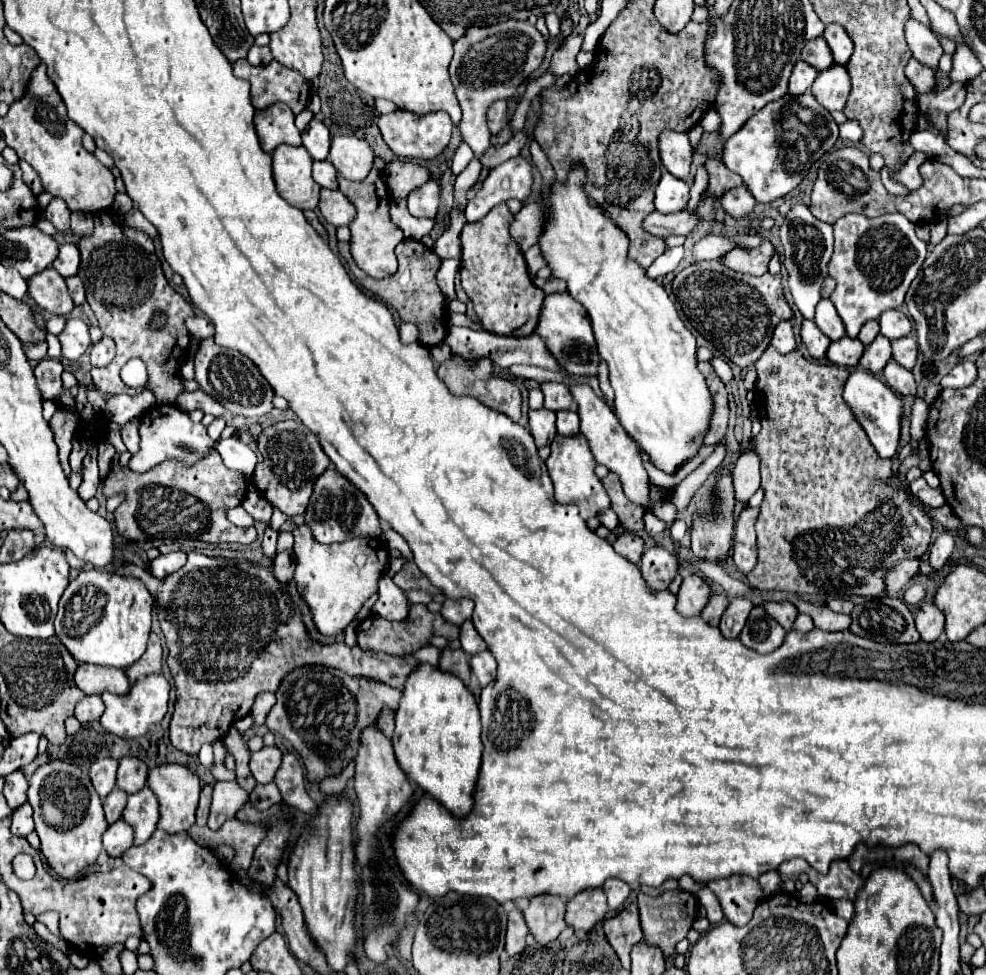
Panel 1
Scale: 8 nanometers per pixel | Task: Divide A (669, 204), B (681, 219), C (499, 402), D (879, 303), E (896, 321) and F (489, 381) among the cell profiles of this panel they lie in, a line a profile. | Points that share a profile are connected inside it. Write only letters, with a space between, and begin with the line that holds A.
A
B
C F
D
E

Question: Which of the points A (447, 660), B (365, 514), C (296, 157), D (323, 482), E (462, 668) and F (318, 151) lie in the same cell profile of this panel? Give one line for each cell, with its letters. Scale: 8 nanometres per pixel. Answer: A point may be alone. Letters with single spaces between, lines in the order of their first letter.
A E
B D
C
F

